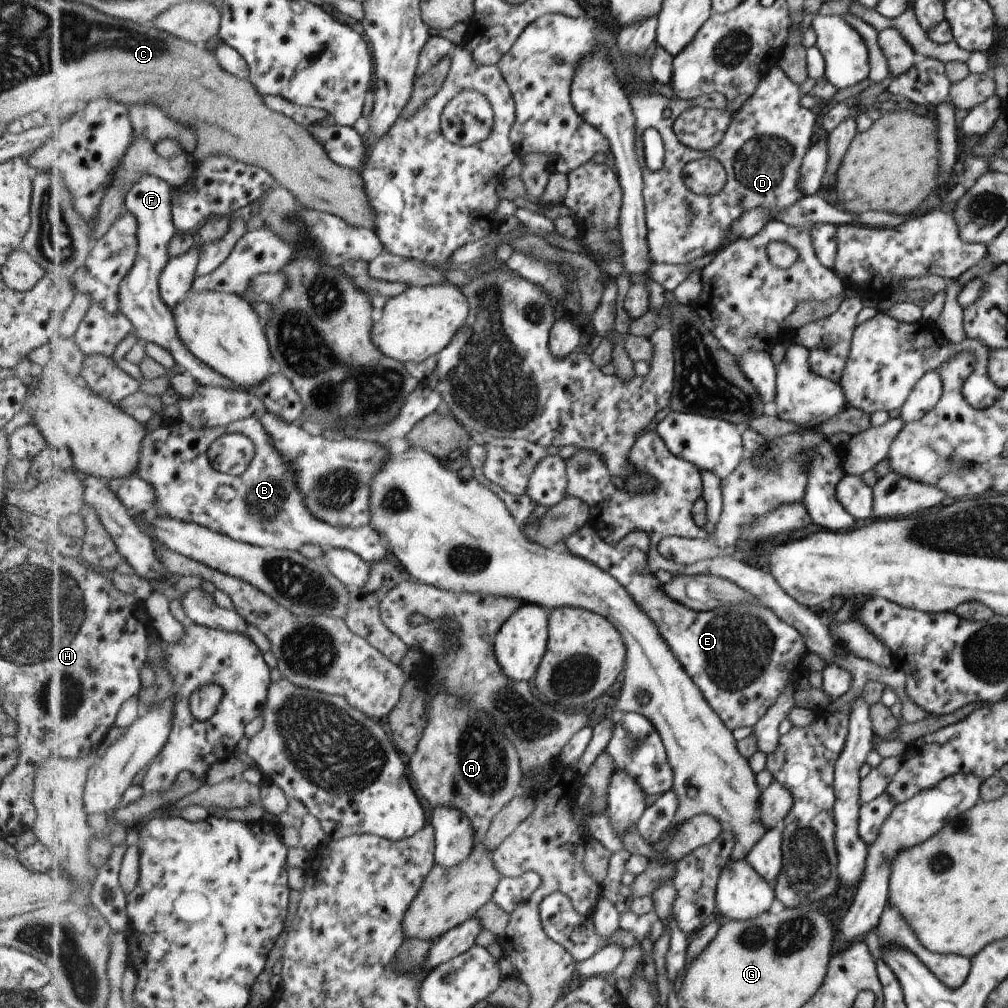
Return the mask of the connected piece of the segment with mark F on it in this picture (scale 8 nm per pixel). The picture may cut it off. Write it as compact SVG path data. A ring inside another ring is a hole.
M145 175L142 176L139 179L139 182L131 189L131 192L127 195L126 198L126 207L128 208L129 213L133 213L135 215L135 218L138 220L138 258L137 262L135 263L135 266L133 270L126 276L125 279L121 281L120 289L119 289L119 298L121 300L122 304L122 312L127 315L127 318L131 320L132 324L134 325L133 332L135 333L135 336L138 338L139 341L147 344L147 343L153 343L158 344L159 346L162 346L165 348L165 350L168 350L176 360L176 363L179 364L179 366L183 366L185 371L189 371L193 378L199 382L201 385L207 385L208 387L221 387L224 389L233 389L233 390L239 390L245 388L241 388L241 386L238 386L238 384L235 384L235 381L233 379L230 379L229 377L223 376L220 372L217 372L214 368L211 368L205 361L199 360L197 356L195 356L189 348L187 348L187 345L181 340L181 337L179 336L178 330L177 330L177 323L174 317L174 312L171 308L169 308L168 304L163 300L163 297L160 293L160 276L163 274L163 271L166 269L166 266L169 264L170 261L170 252L169 252L169 245L170 242L173 240L173 237L177 234L178 230L176 229L176 226L174 225L174 216L172 215L172 201L173 201L173 194L172 194L172 186L165 182L161 177L156 177L155 175Z

